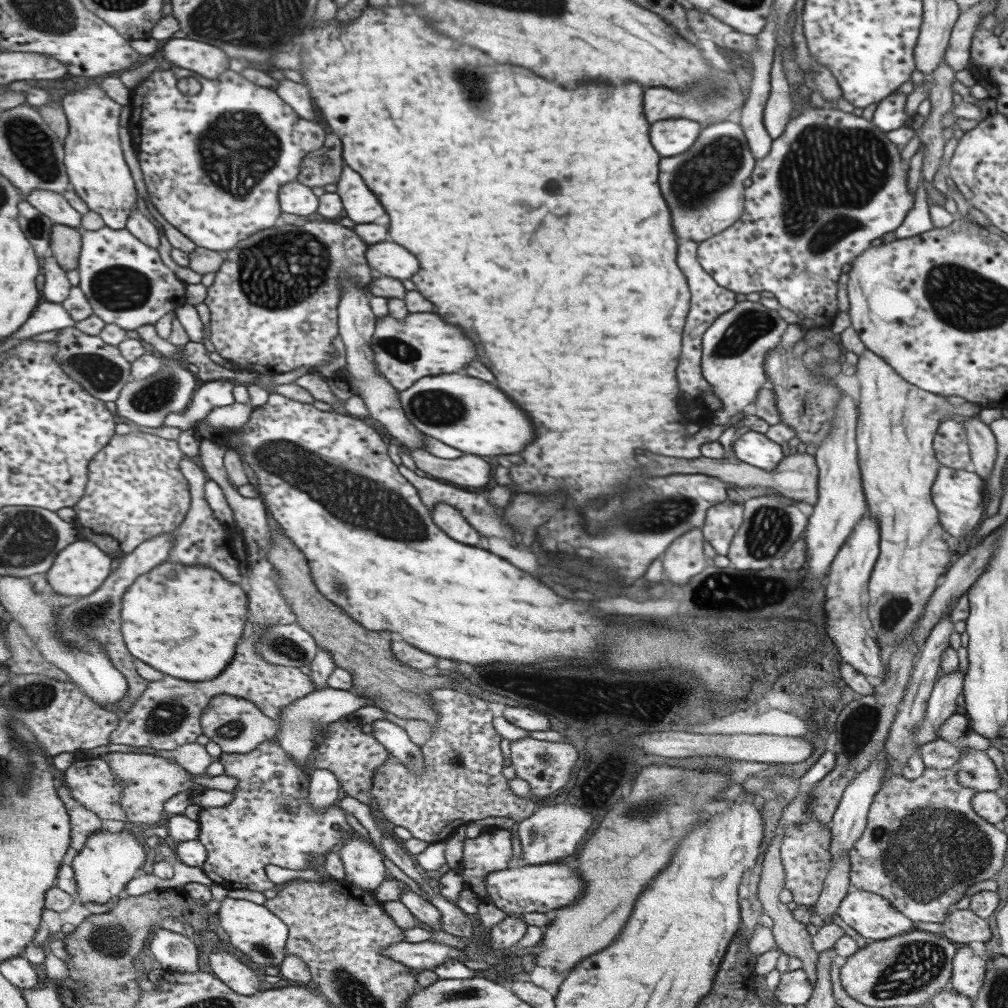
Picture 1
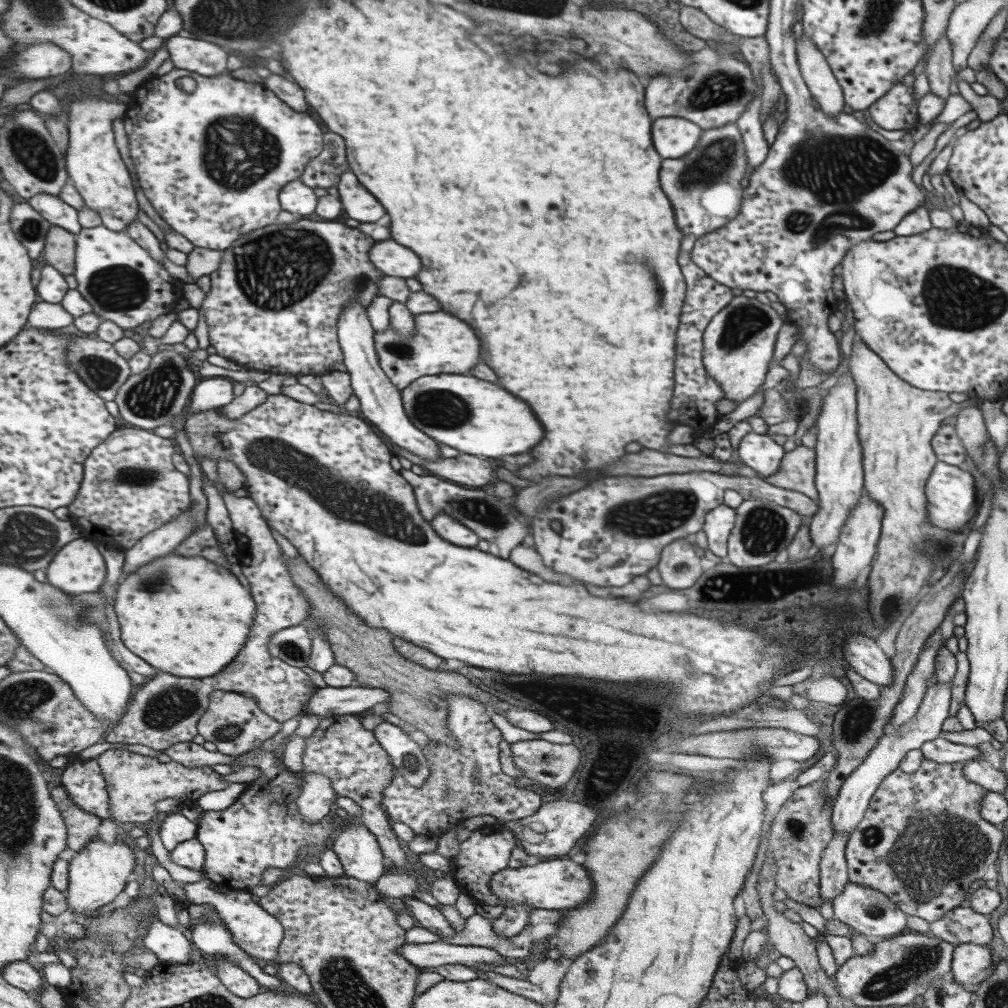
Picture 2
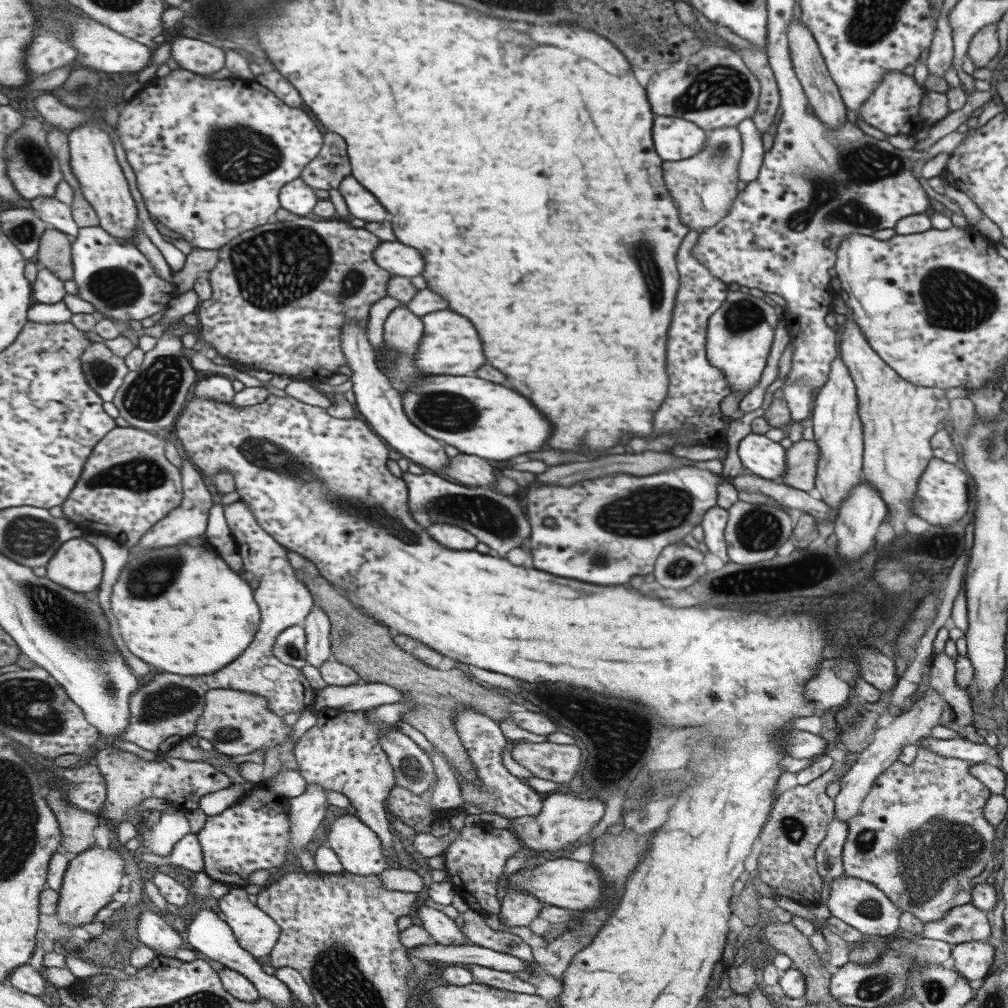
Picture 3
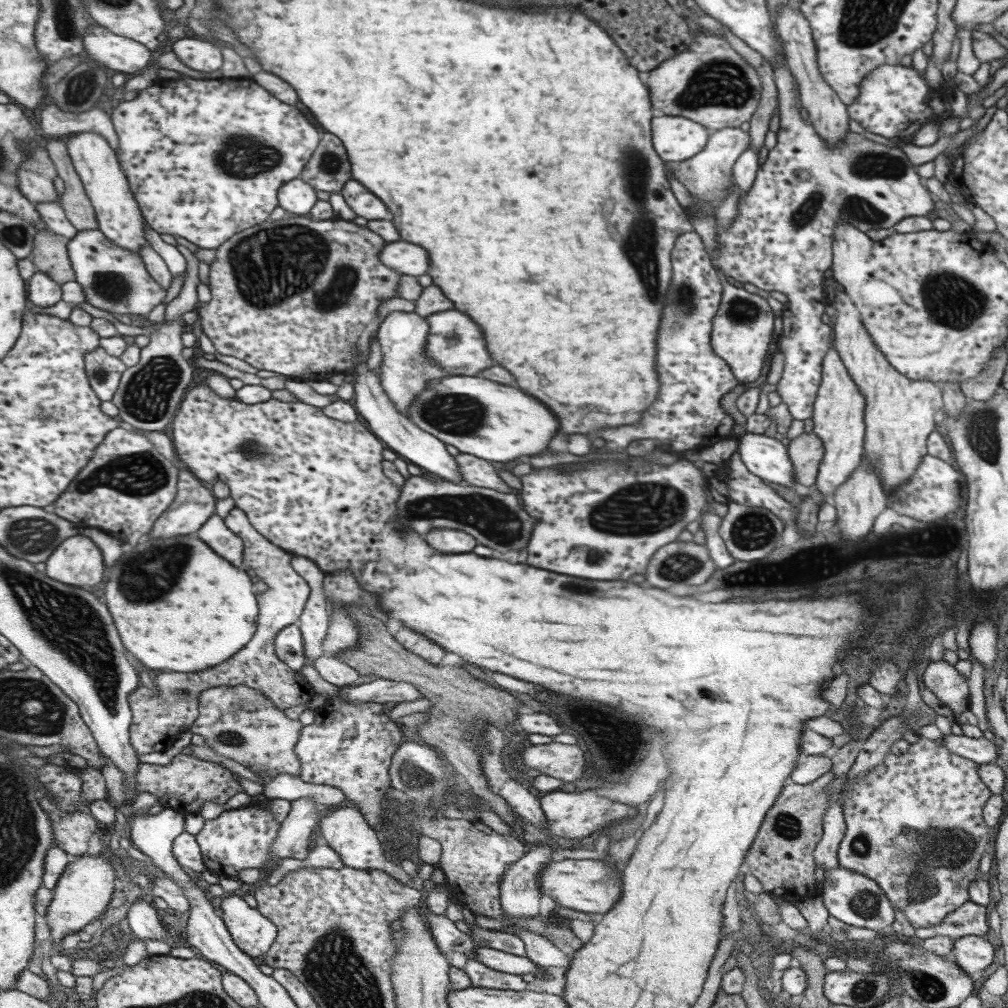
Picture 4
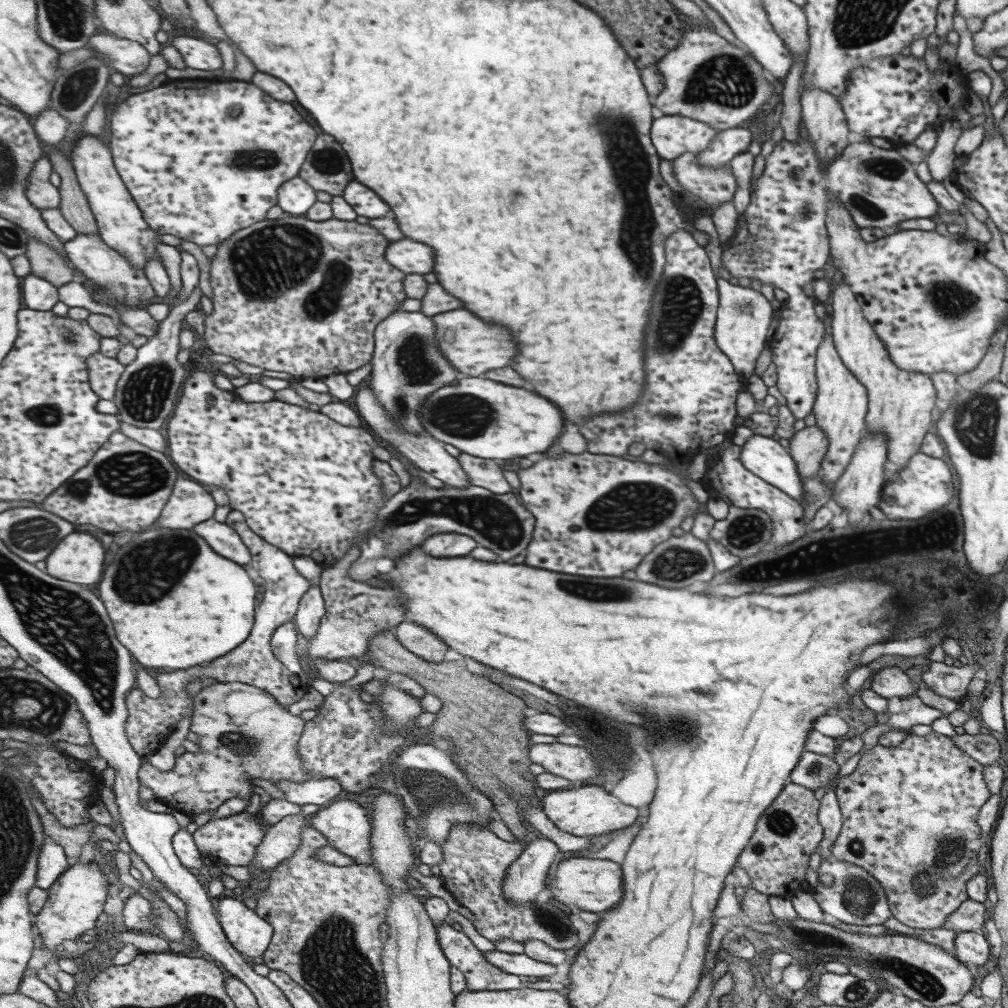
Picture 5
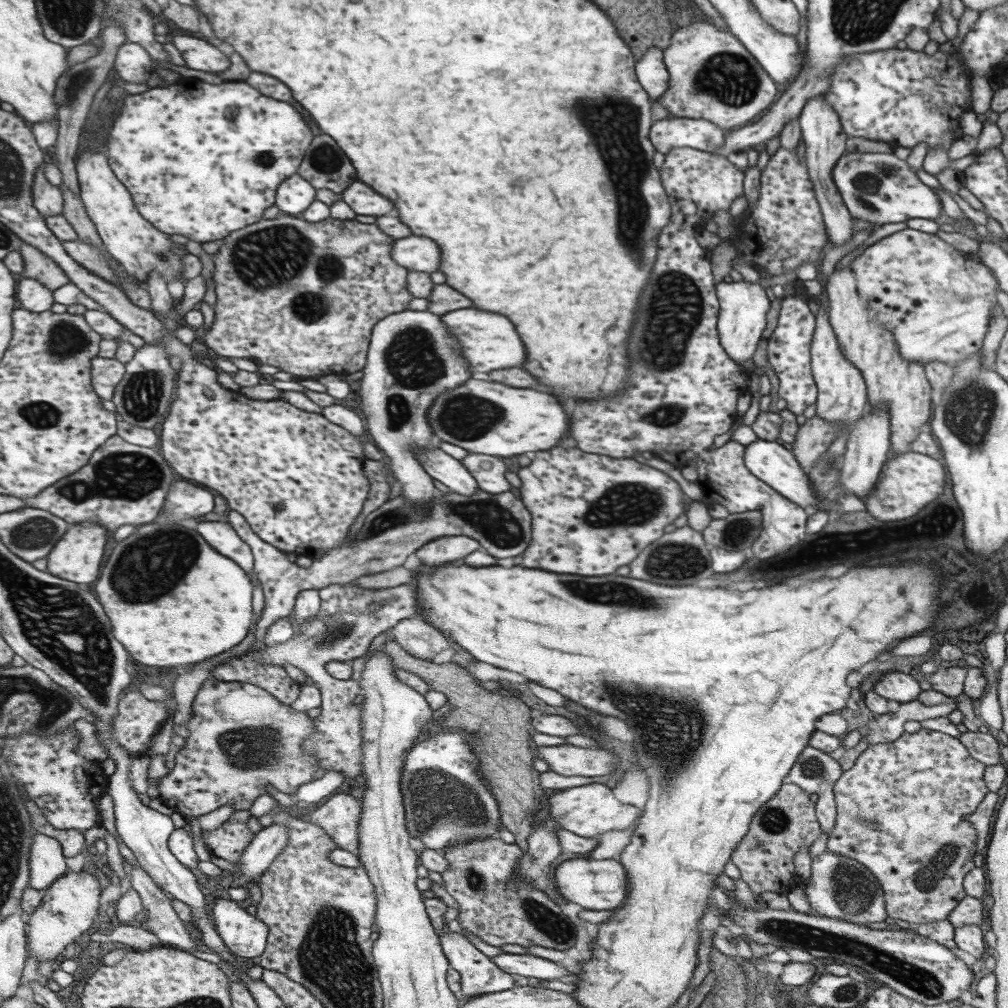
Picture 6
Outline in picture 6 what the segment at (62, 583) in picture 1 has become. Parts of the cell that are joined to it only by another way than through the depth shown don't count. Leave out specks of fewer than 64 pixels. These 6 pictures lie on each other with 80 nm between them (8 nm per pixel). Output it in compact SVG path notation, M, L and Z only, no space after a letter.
M88 522L88 526L85 524L73 524L68 528L68 532L65 533L63 540L55 546L55 550L49 553L47 558L47 568L50 574L57 574L59 578L65 578L65 580L73 580L73 582L79 582L79 584L91 584L99 578L101 574L101 564L103 564L103 558L105 558L105 552L107 552L107 536L109 536L109 529L105 524L100 522Z

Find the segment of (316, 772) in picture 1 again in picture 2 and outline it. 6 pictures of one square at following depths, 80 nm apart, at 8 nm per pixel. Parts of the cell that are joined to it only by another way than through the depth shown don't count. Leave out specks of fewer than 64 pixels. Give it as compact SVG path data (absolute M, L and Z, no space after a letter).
M304 773L303 779L304 786L296 804L306 821L318 823L333 812L339 794L325 774Z

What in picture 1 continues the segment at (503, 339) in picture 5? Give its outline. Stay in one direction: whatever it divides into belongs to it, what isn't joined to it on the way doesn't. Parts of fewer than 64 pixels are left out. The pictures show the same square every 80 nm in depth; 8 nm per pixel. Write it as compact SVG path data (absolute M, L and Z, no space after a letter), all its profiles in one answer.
M408 312L404 321L385 315L377 321L371 345L377 369L399 393L424 376L457 373L455 370L463 368L475 356L473 344L459 328L447 326L437 314L430 312Z

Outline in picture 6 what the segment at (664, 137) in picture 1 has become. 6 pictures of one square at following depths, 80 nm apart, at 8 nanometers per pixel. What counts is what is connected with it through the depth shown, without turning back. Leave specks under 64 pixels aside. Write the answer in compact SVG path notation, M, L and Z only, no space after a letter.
M667 117L663 120L653 122L651 139L653 146L657 152L665 154L673 148L687 148L701 150L705 153L714 152L715 149L721 148L724 144L723 132L716 124L709 122L707 119L701 118L683 118L683 117Z

